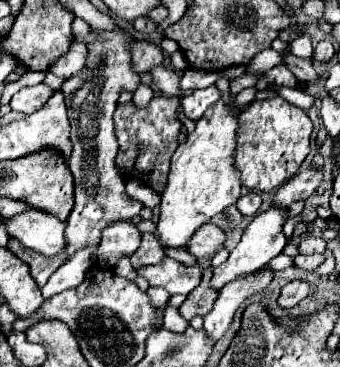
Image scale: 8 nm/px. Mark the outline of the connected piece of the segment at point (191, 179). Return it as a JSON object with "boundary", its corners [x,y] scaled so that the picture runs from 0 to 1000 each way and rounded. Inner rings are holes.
{"boundary":[[[656,267],[632,278],[626,294],[609,294],[591,327],[574,332],[574,354],[550,365],[550,381],[515,409],[503,431],[503,474],[491,490],[491,512],[474,529],[474,578],[468,578],[468,605],[462,605],[462,649],[491,670],[491,676],[544,676],[550,654],[574,638],[574,627],[597,610],[615,605],[632,583],[650,583],[668,561],[691,556],[709,534],[709,490],[703,469],[685,452],[685,414],[697,392],[697,316],[709,294],[685,289],[679,278],[662,278]]]}

